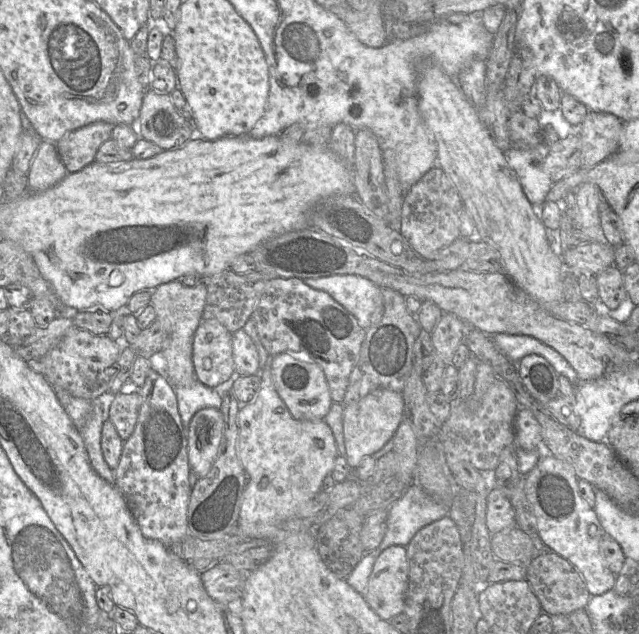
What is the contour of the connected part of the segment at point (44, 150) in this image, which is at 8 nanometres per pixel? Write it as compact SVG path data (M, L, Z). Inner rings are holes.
M42 140L27 173L28 192L42 192L58 184L68 171L61 161L56 143Z

